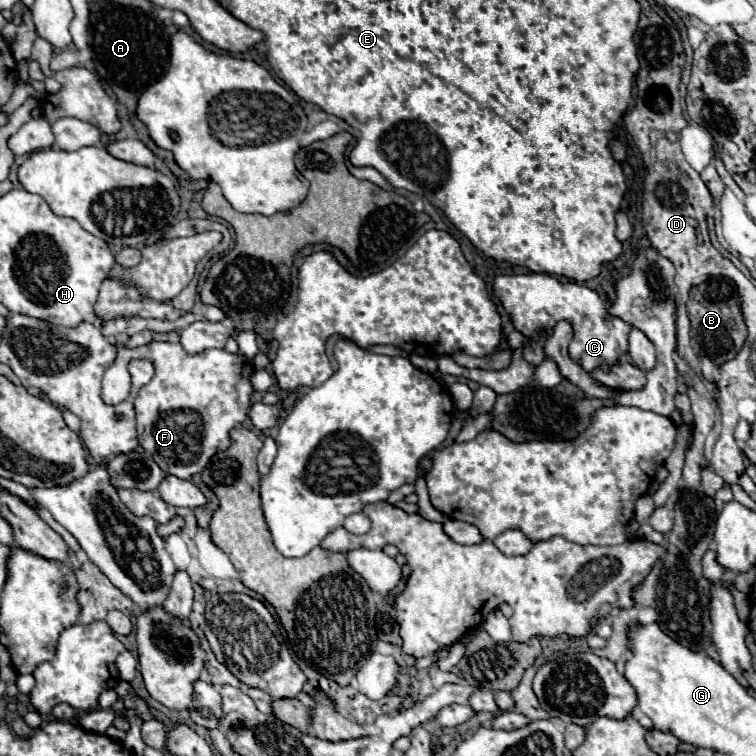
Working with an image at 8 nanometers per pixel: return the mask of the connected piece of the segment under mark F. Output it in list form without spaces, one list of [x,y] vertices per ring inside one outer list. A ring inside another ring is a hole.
[[[117,342],[115,346],[117,346],[117,360],[113,368],[125,368],[127,360],[143,356],[155,362],[155,378],[147,386],[143,386],[143,390],[139,390],[139,396],[135,400],[139,444],[143,446],[145,452],[151,454],[151,458],[159,464],[163,472],[185,480],[199,474],[215,452],[229,448],[231,428],[247,420],[251,396],[255,392],[251,384],[251,358],[243,354],[229,354],[225,350],[205,350],[201,354],[185,354],[179,342],[151,342],[141,348],[127,348],[123,342]]]

